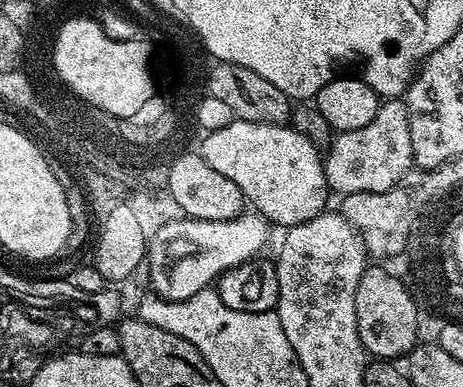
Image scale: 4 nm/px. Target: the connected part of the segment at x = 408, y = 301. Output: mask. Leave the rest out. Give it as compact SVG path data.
M382 266L364 267L361 282L357 282L357 334L361 334L361 342L368 357L388 362L398 361L398 356L406 357L420 339L420 337L418 338L419 311L421 311L420 305L416 303L412 292L398 277L389 274L387 269Z

